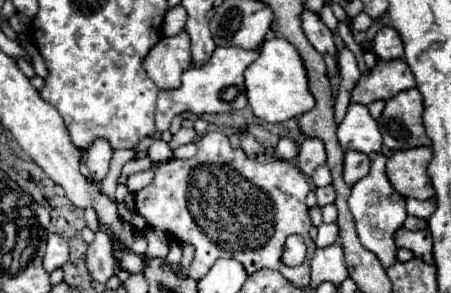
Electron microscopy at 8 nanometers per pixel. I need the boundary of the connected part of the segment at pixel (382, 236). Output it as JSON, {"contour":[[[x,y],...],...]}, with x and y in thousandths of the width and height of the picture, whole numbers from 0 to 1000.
{"contour":[[[843,519],[820,560],[820,587],[780,635],[776,717],[785,730],[789,785],[794,785],[803,833],[838,874],[851,915],[865,915],[878,894],[878,853],[882,853],[869,805],[900,751],[900,689],[896,689],[896,669],[882,662],[865,635],[865,614],[856,608],[856,539],[860,526]]]}

